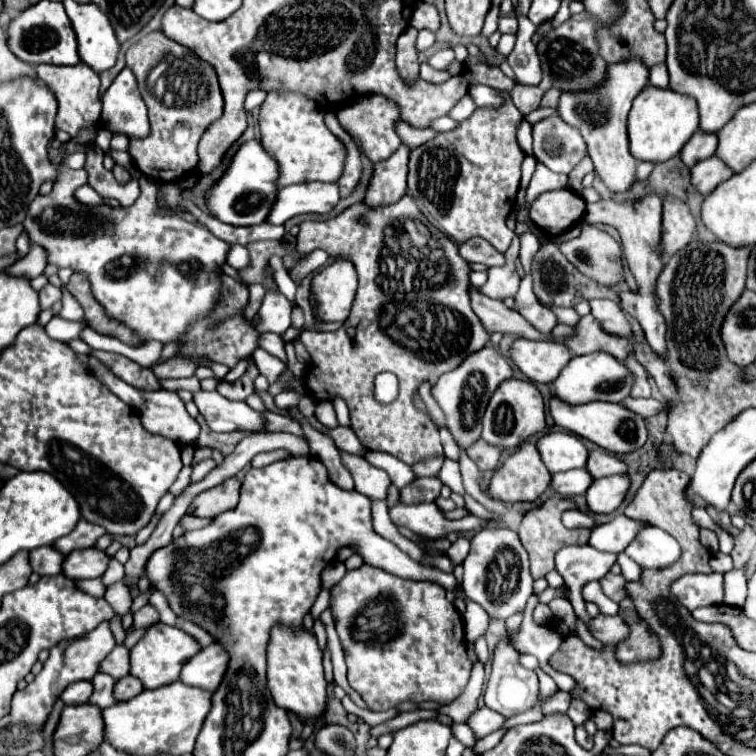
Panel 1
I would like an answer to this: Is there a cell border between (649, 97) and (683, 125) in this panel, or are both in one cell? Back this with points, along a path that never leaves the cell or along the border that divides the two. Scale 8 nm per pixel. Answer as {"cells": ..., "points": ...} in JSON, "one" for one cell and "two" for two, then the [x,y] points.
{"cells":"one","points":[[662,119]]}

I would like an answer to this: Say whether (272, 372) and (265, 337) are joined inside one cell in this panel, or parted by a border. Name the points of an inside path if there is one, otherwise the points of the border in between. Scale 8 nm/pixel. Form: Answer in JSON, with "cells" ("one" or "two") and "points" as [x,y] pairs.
{"cells":"two","points":[[258,348],[267,350],[268,352],[270,352],[270,354],[273,354],[274,356],[280,358],[280,360],[287,361]]}

